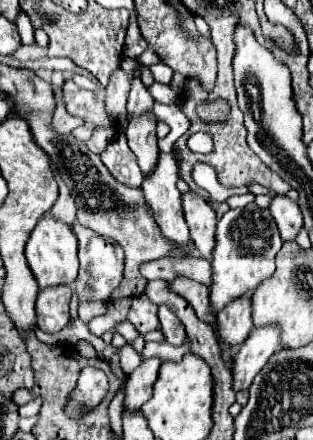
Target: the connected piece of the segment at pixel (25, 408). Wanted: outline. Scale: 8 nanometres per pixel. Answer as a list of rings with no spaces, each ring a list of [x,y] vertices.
[[[37,397],[30,402],[19,406],[18,413],[21,417],[29,418],[38,414],[42,404],[42,399]]]

